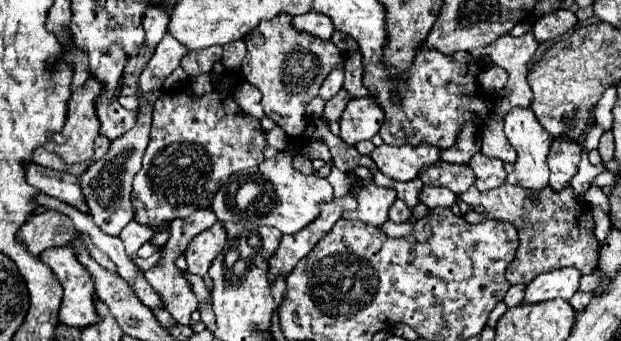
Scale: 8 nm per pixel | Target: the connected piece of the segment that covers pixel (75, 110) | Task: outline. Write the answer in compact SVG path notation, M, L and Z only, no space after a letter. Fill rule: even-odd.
M87 78L87 82L77 88L69 100L67 122L63 126L63 136L67 142L55 144L49 140L45 144L47 150L57 152L67 164L87 162L93 154L93 142L99 136L99 96L103 96L103 84L99 84L99 80Z

